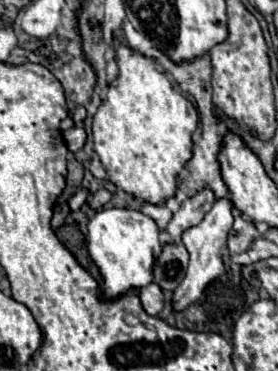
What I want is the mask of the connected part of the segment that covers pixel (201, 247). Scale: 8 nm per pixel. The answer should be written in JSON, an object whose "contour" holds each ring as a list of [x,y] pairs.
{"contour":[[[218,198],[214,202],[212,210],[202,218],[200,224],[184,230],[182,244],[186,246],[186,250],[190,254],[190,264],[188,264],[188,270],[186,270],[186,278],[174,290],[174,310],[184,310],[192,302],[196,302],[202,296],[204,288],[212,280],[216,280],[220,274],[224,274],[224,262],[222,262],[220,250],[226,246],[232,222],[234,222],[234,218],[232,218],[232,202],[228,198]]]}

